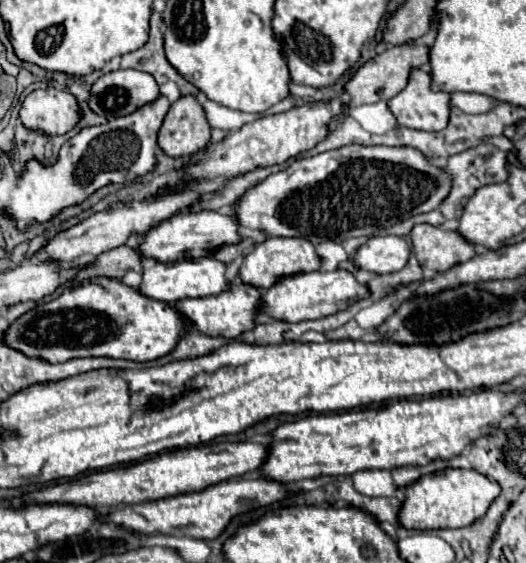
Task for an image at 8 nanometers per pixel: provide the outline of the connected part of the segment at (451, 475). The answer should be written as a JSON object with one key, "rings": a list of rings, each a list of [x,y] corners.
{"rings":[[[447,468],[429,476],[423,476],[413,486],[405,488],[405,502],[399,512],[399,522],[405,528],[415,530],[439,530],[439,528],[461,528],[469,526],[469,522],[477,522],[485,510],[493,504],[493,498],[501,494],[501,486],[497,482],[477,474],[475,470],[455,470]]]}

